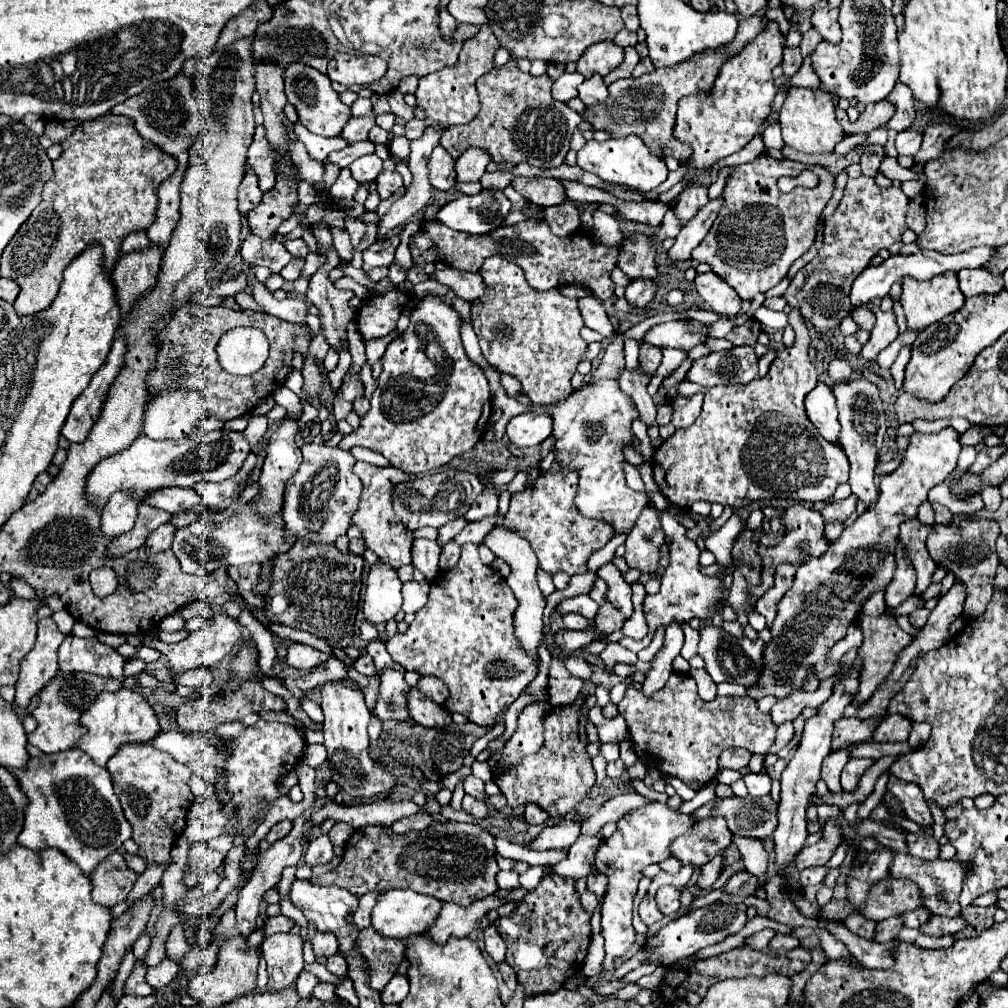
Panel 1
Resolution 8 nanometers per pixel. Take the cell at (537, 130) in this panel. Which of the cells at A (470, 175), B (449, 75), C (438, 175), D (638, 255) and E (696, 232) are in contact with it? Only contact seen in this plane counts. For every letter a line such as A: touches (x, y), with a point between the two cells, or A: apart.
A: touches (476, 147)
B: touches (478, 100)
C: touches (447, 151)
D: apart
E: apart

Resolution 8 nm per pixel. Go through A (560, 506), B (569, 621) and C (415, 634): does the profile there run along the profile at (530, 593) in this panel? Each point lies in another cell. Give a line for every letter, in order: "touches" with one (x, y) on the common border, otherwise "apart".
A: touches (525, 539)
B: apart
C: touches (513, 626)

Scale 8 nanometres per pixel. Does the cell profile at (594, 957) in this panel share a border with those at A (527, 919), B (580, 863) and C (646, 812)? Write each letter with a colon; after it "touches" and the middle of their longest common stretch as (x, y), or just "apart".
A: touches (586, 954)
B: apart
C: touches (603, 958)

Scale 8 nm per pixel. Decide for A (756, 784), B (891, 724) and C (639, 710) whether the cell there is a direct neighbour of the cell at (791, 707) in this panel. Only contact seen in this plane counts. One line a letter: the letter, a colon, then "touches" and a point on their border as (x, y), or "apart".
A: apart
B: apart
C: touches (773, 720)

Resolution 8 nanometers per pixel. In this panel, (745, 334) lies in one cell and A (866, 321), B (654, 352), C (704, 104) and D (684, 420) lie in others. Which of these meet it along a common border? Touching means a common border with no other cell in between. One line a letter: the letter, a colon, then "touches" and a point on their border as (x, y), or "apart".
A: apart
B: apart
C: apart
D: apart

